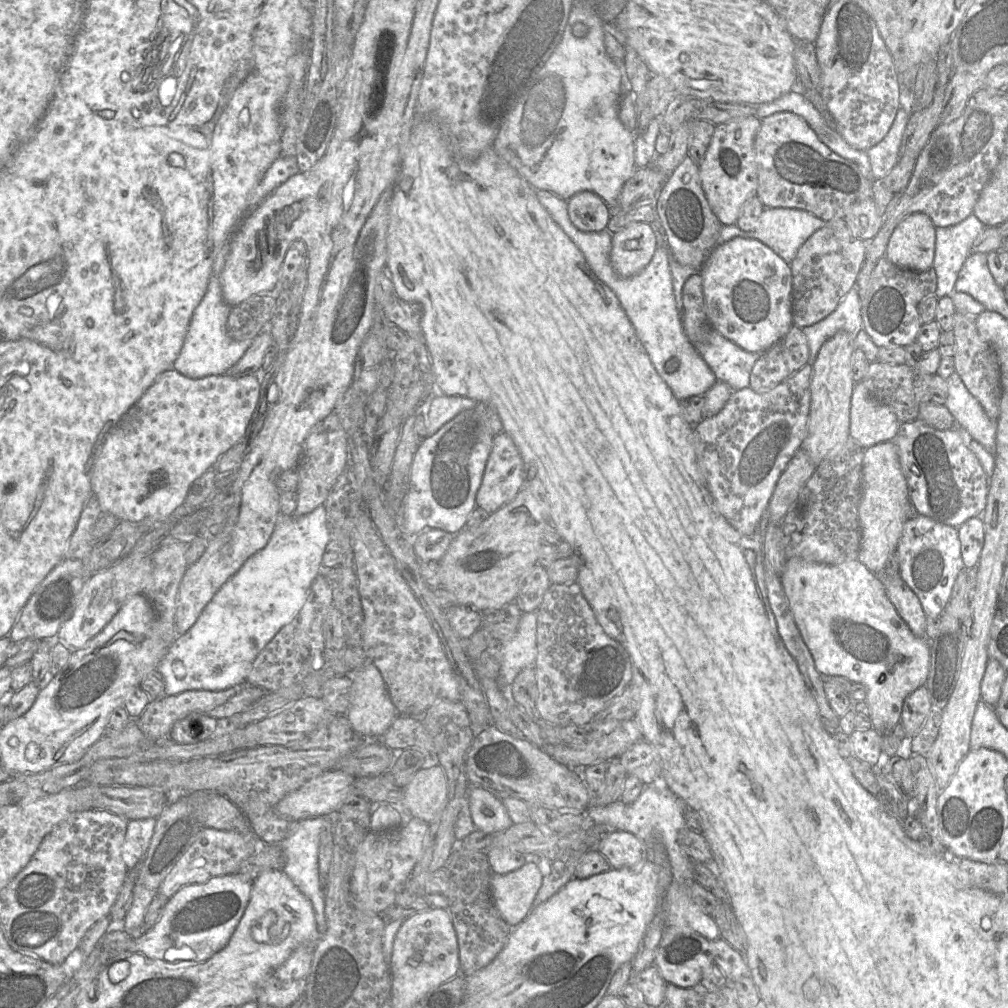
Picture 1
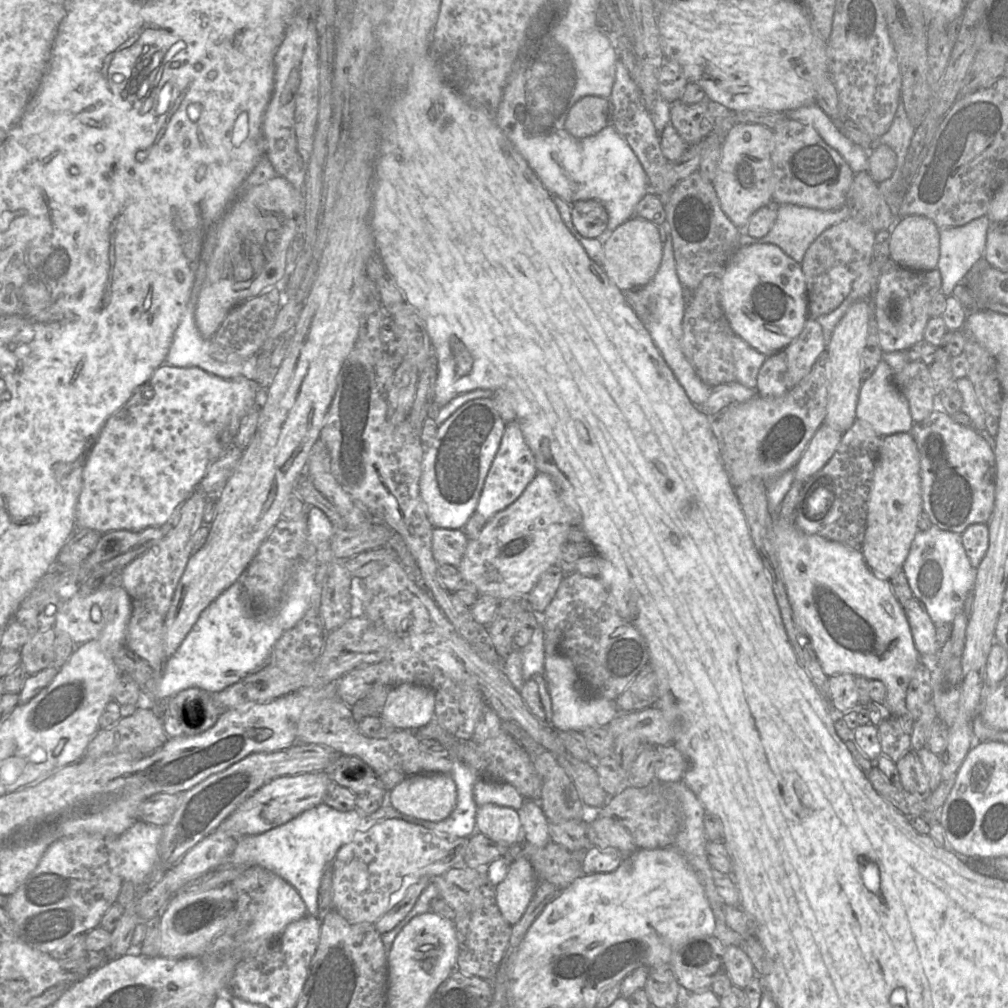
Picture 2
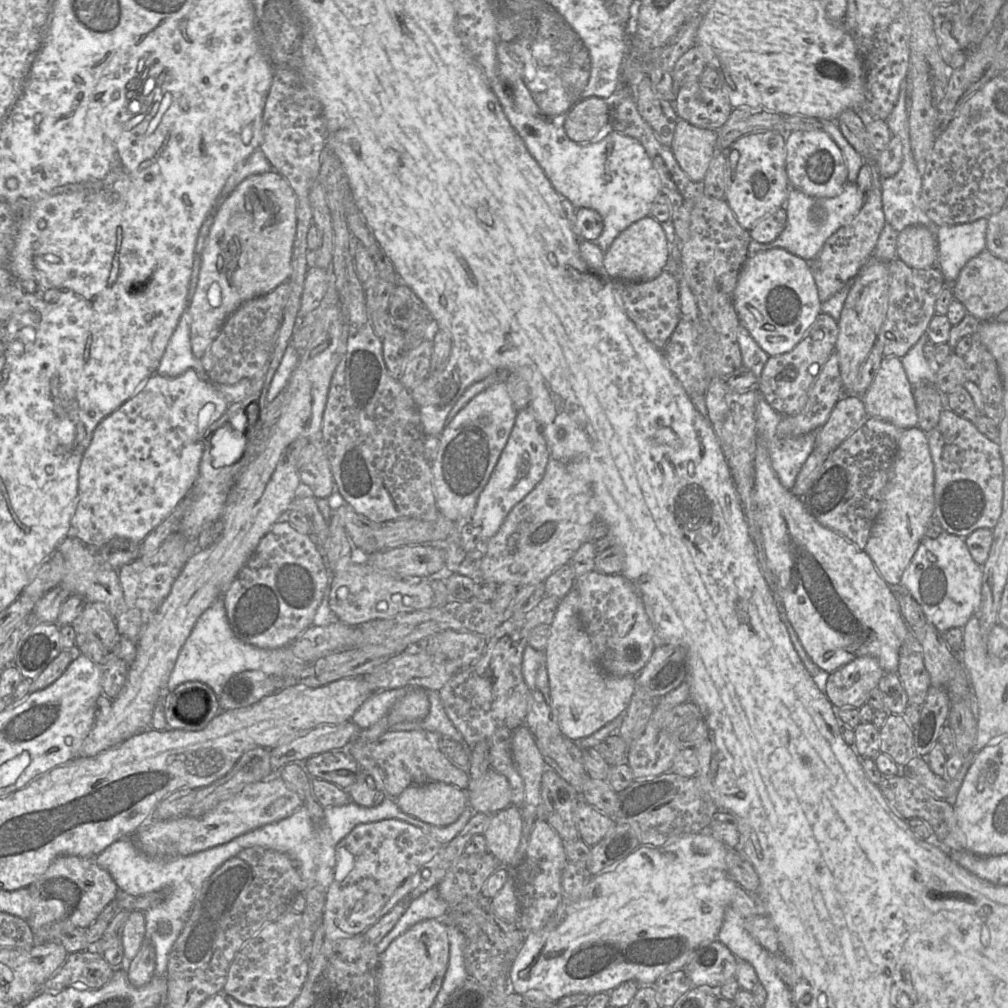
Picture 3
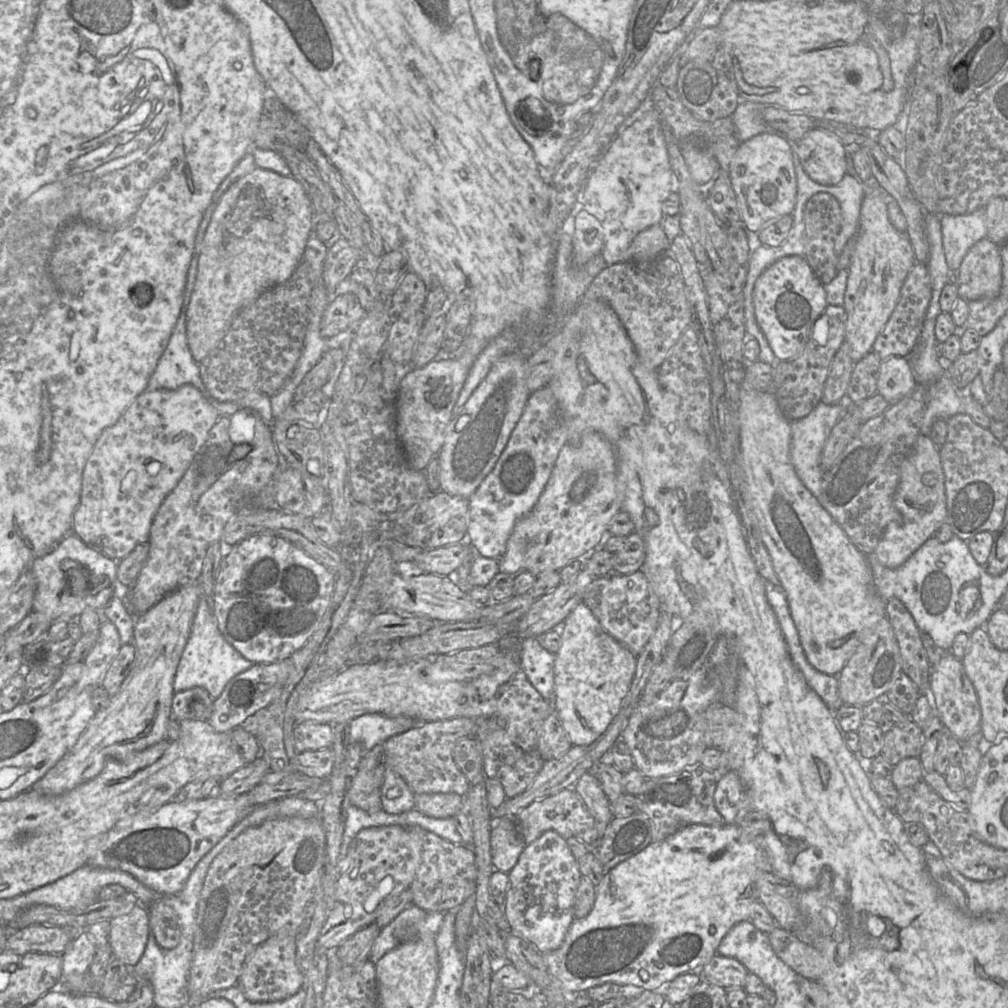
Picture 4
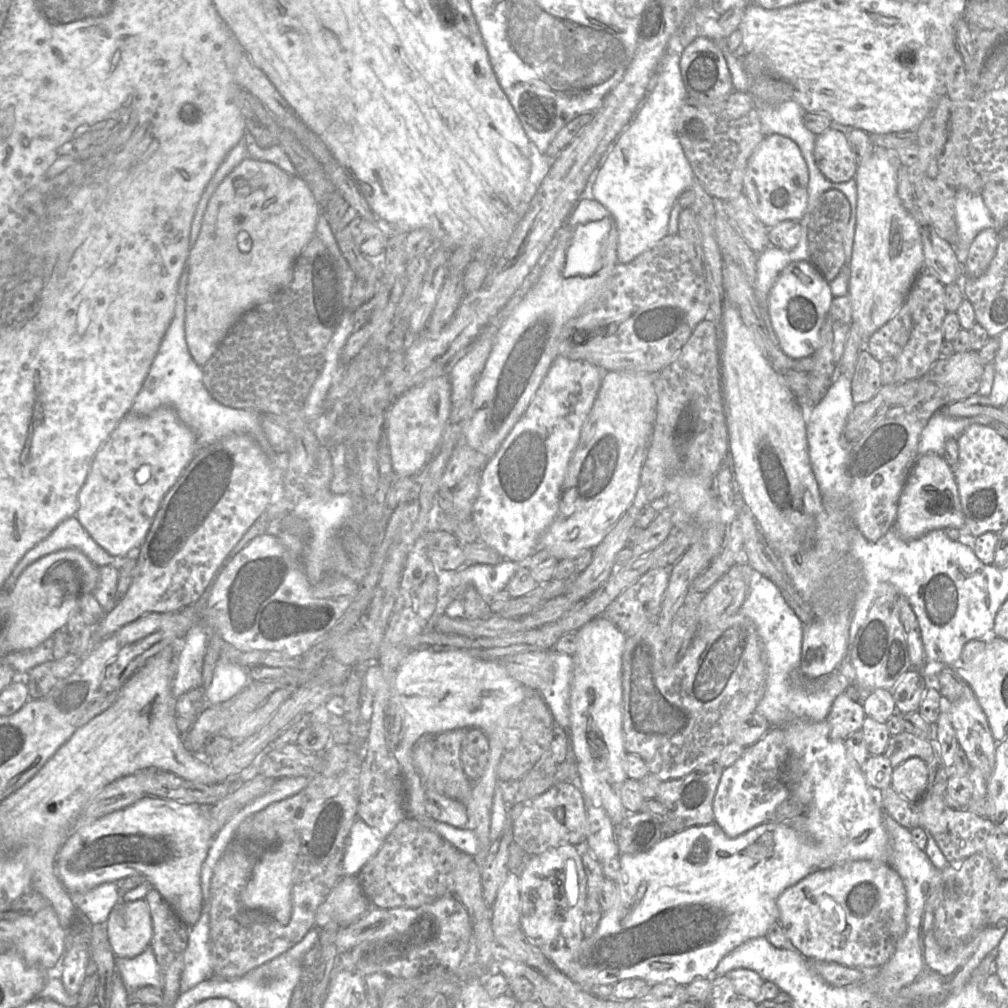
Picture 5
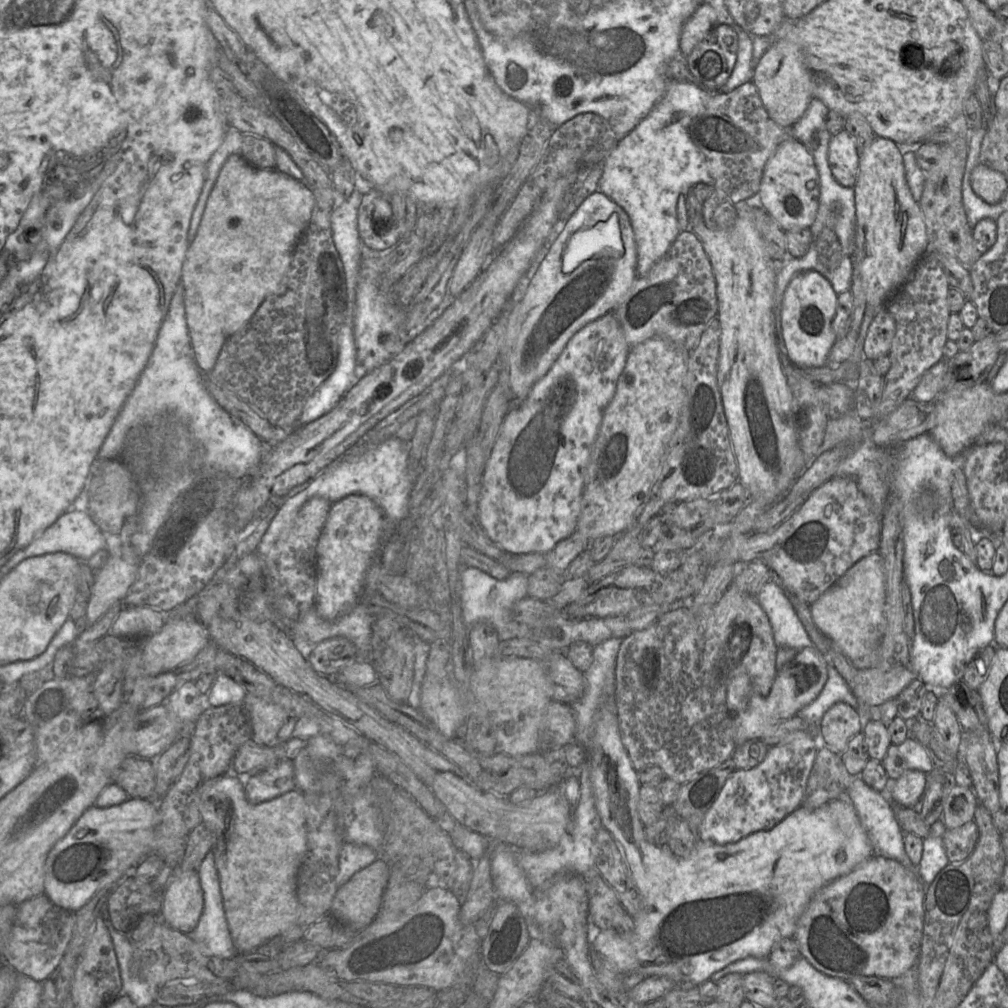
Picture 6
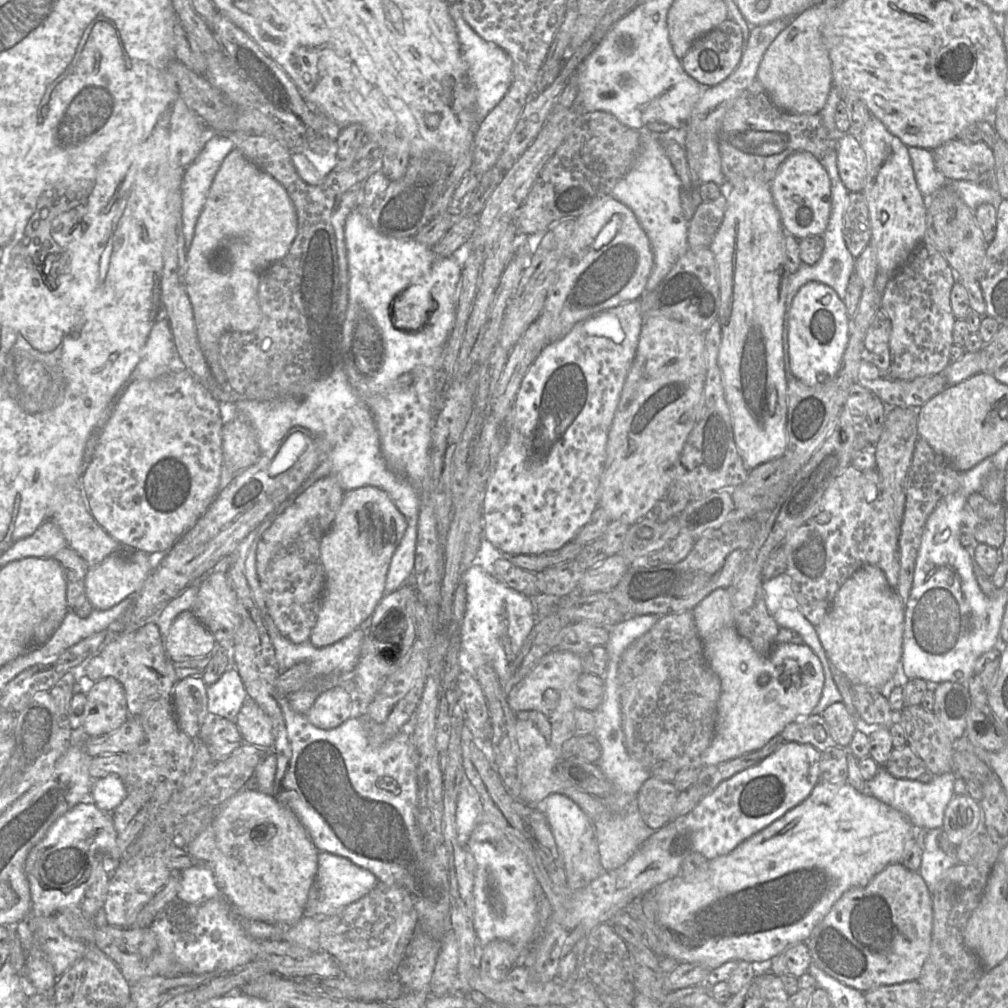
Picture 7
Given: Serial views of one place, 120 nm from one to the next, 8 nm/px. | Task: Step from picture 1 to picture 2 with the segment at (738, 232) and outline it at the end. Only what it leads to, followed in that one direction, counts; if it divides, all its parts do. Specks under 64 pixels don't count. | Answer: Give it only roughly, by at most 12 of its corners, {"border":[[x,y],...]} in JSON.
{"border":[[780,204],[768,234],[741,229],[739,246],[774,244],[801,263],[829,227],[850,217],[846,204],[824,211]]}

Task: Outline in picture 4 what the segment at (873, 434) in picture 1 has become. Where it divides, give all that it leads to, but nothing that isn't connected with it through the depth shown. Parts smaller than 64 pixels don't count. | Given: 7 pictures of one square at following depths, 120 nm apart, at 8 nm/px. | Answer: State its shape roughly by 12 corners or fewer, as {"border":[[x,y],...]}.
{"border":[[905,357],[880,363],[877,393],[890,404],[916,381]]}

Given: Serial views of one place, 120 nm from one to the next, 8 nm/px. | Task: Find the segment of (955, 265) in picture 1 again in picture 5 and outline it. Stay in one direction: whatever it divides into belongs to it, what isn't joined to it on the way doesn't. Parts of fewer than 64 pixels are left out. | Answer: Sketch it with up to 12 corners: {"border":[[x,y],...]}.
{"border":[[959,189],[955,197],[959,263],[974,238],[994,228],[981,194]]}

